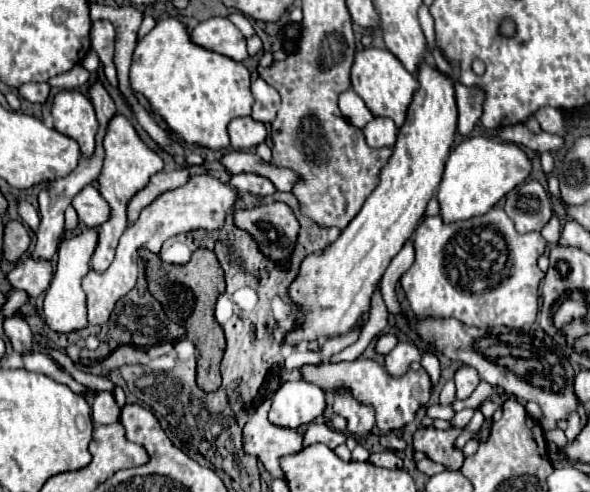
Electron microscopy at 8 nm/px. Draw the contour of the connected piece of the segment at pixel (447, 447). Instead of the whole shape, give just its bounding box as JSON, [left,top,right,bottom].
[413,428,463,470]

